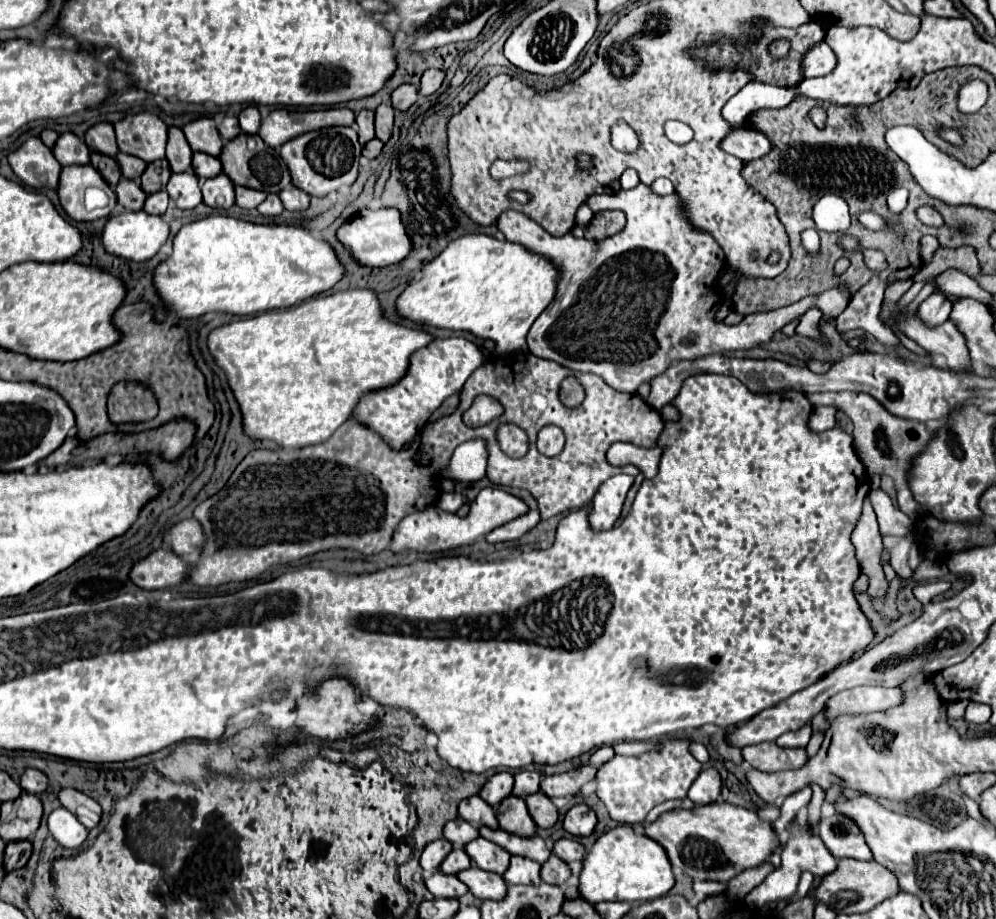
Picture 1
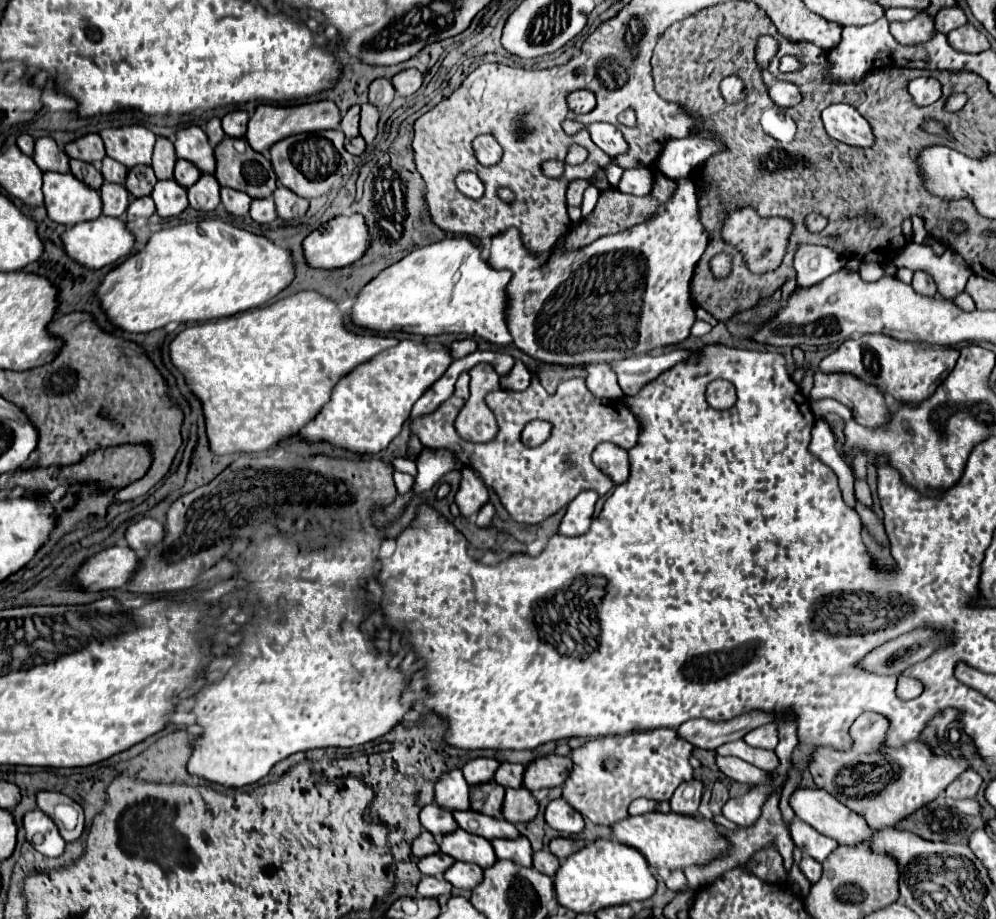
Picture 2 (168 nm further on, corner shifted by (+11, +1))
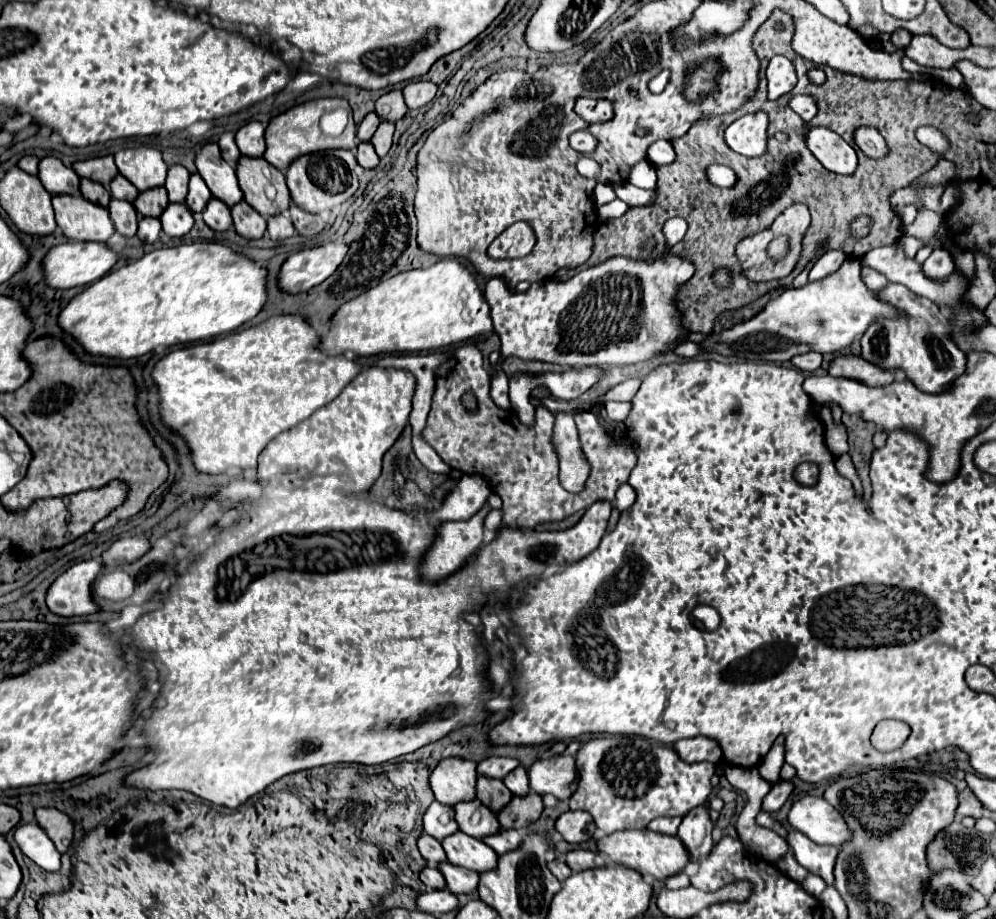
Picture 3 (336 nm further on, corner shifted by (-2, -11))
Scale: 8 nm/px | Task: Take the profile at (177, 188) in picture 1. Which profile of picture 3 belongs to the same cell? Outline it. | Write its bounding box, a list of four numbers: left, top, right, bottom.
[159,203,193,237]

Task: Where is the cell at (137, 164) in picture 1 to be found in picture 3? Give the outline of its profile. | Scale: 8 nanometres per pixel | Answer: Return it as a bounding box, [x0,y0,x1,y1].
[109,175,139,201]

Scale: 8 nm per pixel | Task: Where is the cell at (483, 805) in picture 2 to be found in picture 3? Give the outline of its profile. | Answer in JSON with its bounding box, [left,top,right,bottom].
[475,775,511,813]

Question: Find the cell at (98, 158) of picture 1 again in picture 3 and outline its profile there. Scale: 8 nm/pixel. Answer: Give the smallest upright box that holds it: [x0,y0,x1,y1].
[81,179,111,207]

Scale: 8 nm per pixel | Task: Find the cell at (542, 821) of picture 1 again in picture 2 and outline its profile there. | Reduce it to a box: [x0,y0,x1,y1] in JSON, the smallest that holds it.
[504,787,538,823]

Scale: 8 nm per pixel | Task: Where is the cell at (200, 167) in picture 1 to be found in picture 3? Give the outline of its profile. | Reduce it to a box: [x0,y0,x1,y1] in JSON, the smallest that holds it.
[187,175,211,213]

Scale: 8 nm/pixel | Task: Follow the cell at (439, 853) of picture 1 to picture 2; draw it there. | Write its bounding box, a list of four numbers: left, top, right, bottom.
[412,831,440,859]

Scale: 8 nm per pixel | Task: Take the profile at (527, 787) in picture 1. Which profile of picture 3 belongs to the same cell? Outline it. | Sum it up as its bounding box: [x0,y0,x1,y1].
[503,767,531,795]

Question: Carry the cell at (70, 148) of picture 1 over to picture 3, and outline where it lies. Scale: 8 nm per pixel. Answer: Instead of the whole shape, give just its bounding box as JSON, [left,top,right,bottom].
[37,157,79,195]

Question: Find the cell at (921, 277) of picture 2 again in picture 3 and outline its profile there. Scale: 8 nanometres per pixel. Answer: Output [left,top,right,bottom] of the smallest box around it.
[923,247,955,279]

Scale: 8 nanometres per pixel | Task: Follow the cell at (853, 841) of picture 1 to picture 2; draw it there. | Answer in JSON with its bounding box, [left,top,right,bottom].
[790,817,838,863]

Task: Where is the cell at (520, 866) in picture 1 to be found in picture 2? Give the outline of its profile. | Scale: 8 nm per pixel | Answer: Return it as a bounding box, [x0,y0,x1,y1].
[492,837,532,867]

